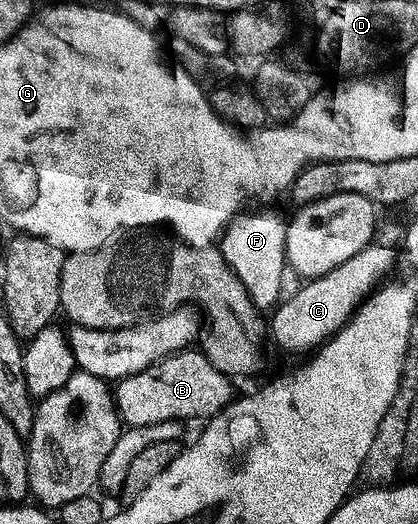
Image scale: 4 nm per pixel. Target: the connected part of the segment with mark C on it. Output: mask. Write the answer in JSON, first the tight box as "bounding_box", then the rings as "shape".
{"bounding_box":[270,246,392,352],"shape":[[[369,246],[330,275],[305,283],[301,292],[294,293],[289,300],[287,297],[275,309],[276,317],[270,320],[271,339],[273,336],[290,352],[304,352],[307,348],[319,349],[321,344],[345,328],[356,315],[357,308],[381,287],[380,279],[392,268],[391,250],[376,247]]]}

